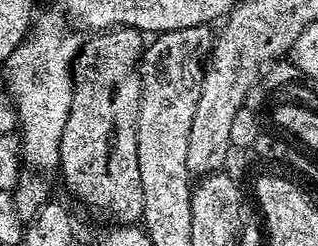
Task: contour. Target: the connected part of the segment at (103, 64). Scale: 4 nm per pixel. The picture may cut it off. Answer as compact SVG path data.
M120 26L118 28L112 28L110 30L105 30L102 32L95 32L90 35L91 39L84 41L80 45L78 54L75 55L75 61L73 63L73 69L71 72L71 82L75 87L73 88L73 100L71 101L71 107L69 108L69 116L65 120L65 132L61 132L61 148L59 149L59 170L63 178L67 181L67 186L88 206L91 210L96 210L99 214L104 214L105 217L111 218L107 220L114 220L119 224L135 224L140 221L143 217L143 193L141 192L141 168L137 168L137 112L139 111L139 101L141 100L141 76L139 75L139 60L143 56L145 49L145 38L140 31L134 30L132 26Z

